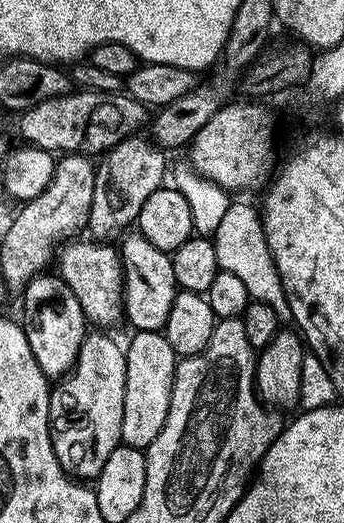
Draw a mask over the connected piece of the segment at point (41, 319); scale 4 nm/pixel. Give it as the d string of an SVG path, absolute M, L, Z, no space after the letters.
M44 272L35 275L31 283L23 287L21 297L21 325L29 340L29 348L33 348L33 356L37 356L37 364L41 364L41 372L49 380L66 376L75 367L79 345L89 333L87 317L77 296L73 296L73 288L69 288L58 273Z

